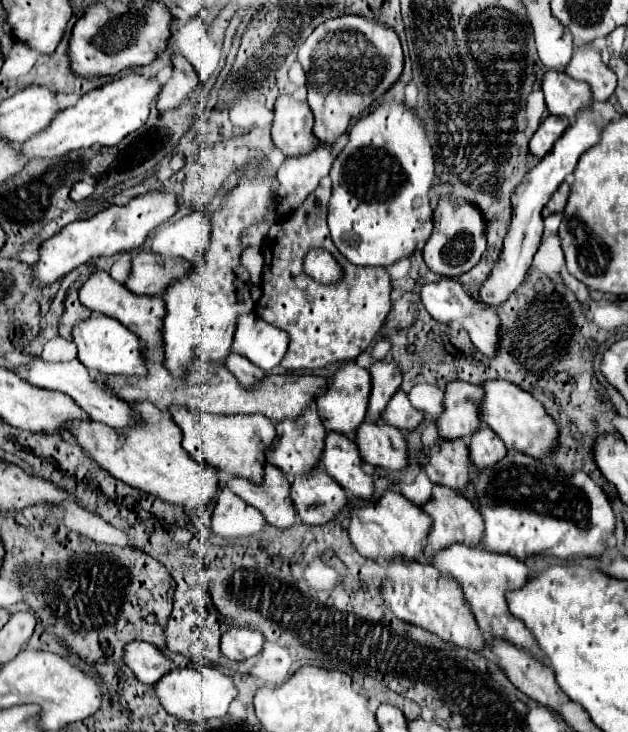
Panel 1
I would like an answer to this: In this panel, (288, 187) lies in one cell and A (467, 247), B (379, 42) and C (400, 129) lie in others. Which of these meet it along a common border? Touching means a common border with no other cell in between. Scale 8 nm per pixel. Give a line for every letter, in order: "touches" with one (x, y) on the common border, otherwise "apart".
A: apart
B: touches (325, 140)
C: touches (332, 165)

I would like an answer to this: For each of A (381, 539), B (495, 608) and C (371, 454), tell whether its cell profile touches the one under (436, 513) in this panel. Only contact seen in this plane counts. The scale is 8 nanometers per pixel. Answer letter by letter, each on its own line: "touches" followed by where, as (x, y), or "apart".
A: touches (428, 529)
B: touches (454, 543)
C: apart

